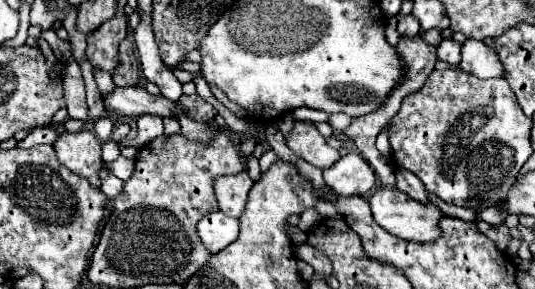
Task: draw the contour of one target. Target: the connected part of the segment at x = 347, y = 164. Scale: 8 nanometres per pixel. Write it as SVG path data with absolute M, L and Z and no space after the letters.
M355 152L343 156L337 164L323 170L327 188L341 196L363 196L367 198L377 188L377 176L373 168Z

